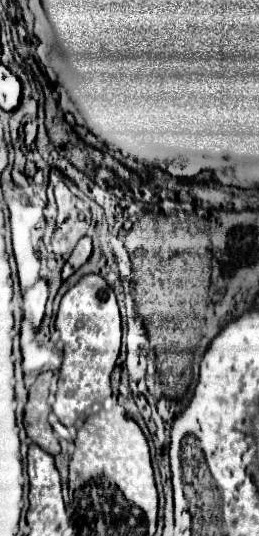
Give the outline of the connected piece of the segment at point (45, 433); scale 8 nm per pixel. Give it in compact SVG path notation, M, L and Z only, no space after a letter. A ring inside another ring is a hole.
M43 372L35 380L35 384L29 388L29 402L25 408L25 432L35 442L49 454L59 454L59 440L53 434L53 428L47 422L47 416L51 412L49 406L49 384L51 384L53 372Z

